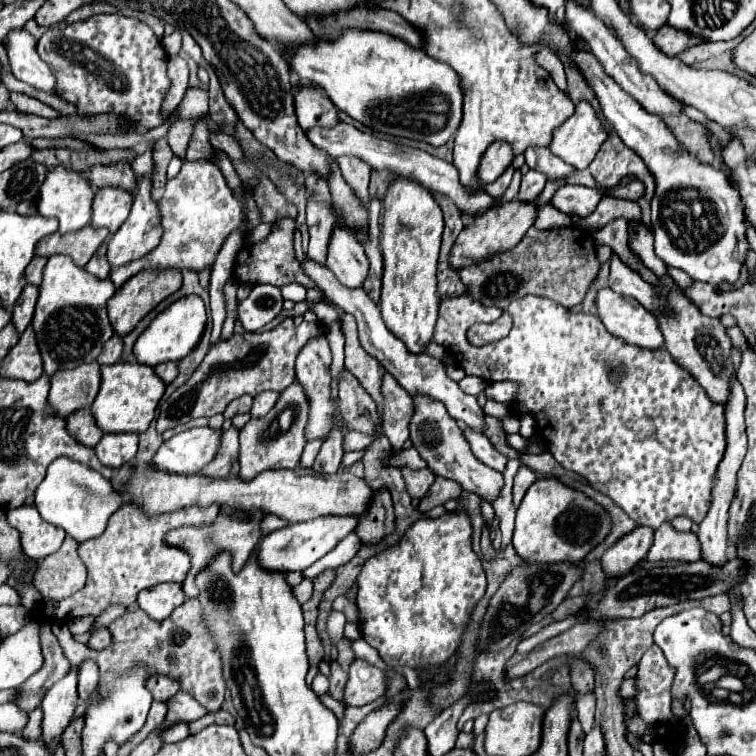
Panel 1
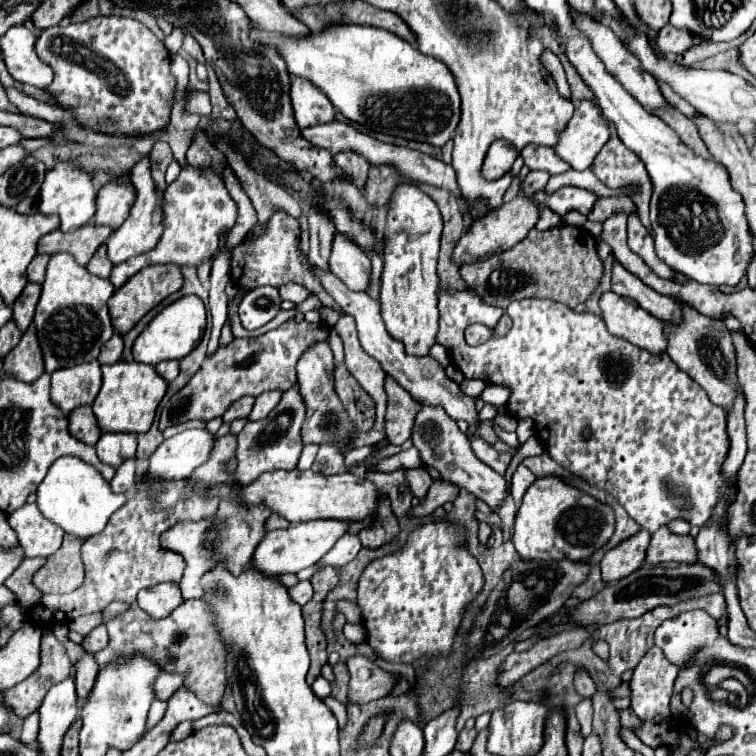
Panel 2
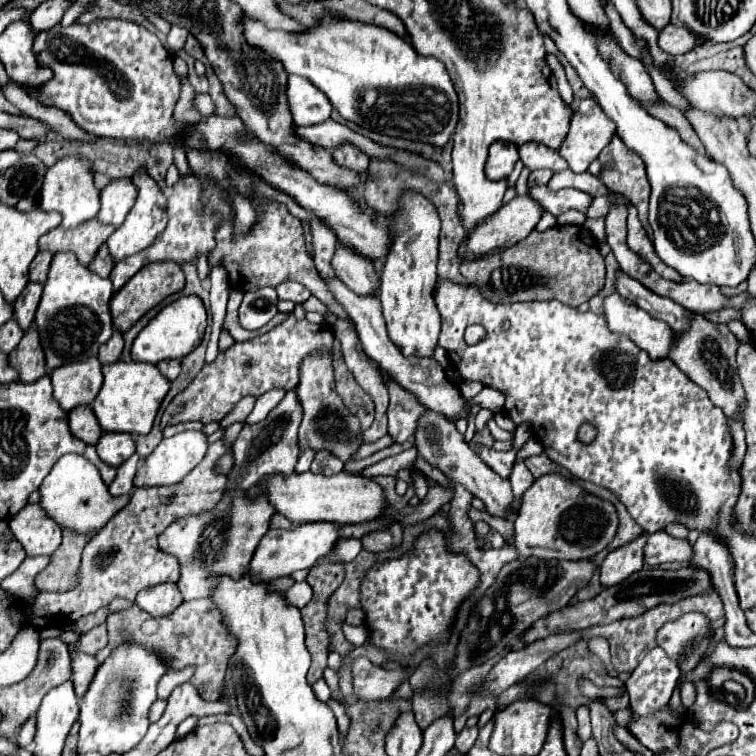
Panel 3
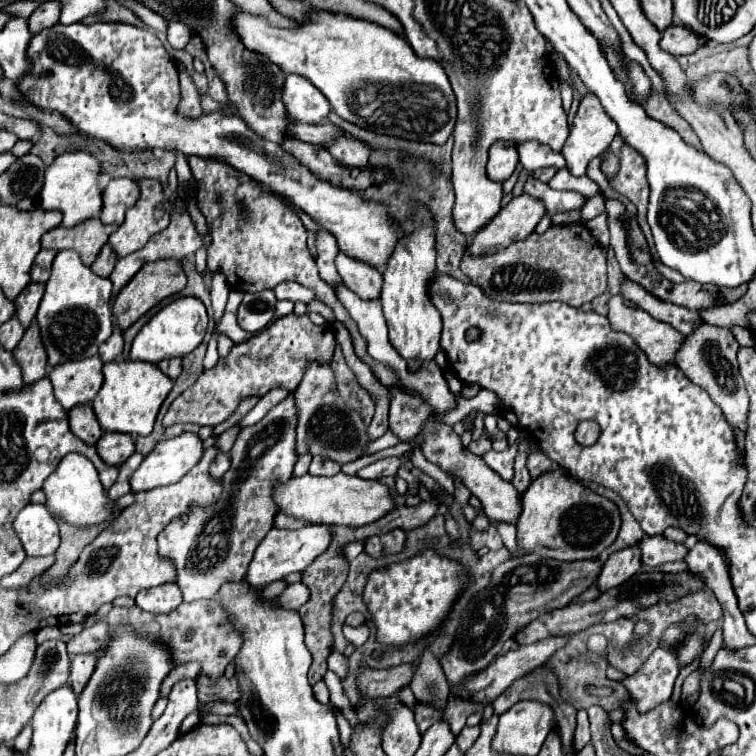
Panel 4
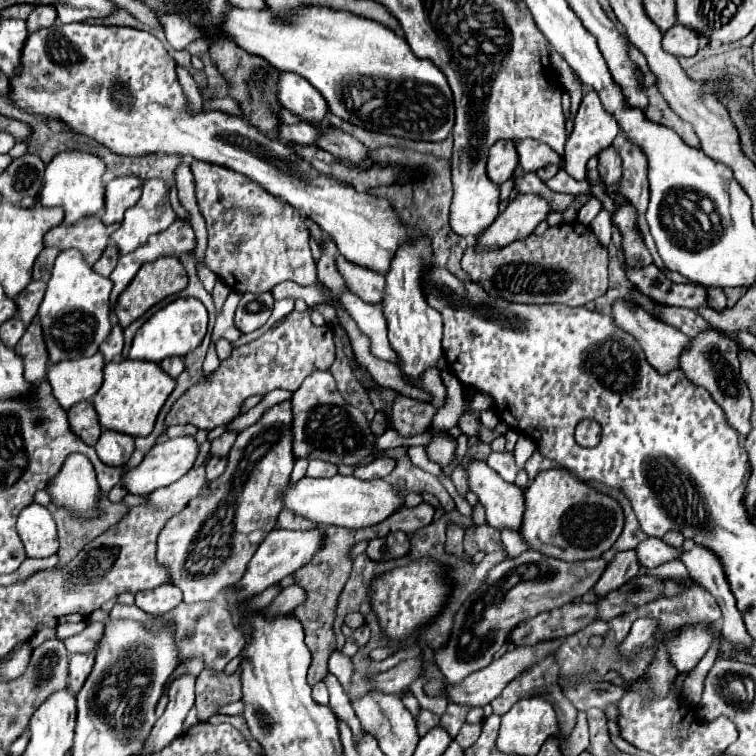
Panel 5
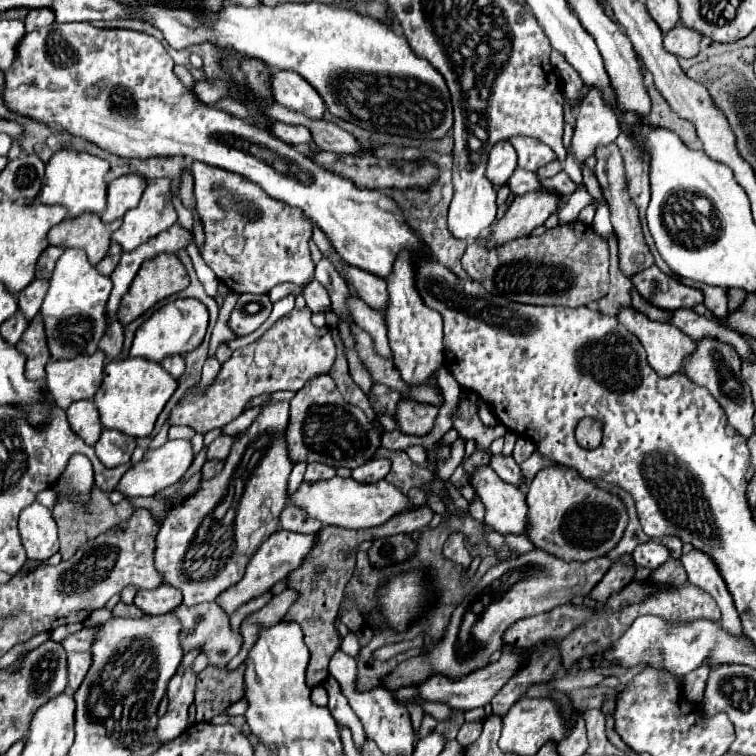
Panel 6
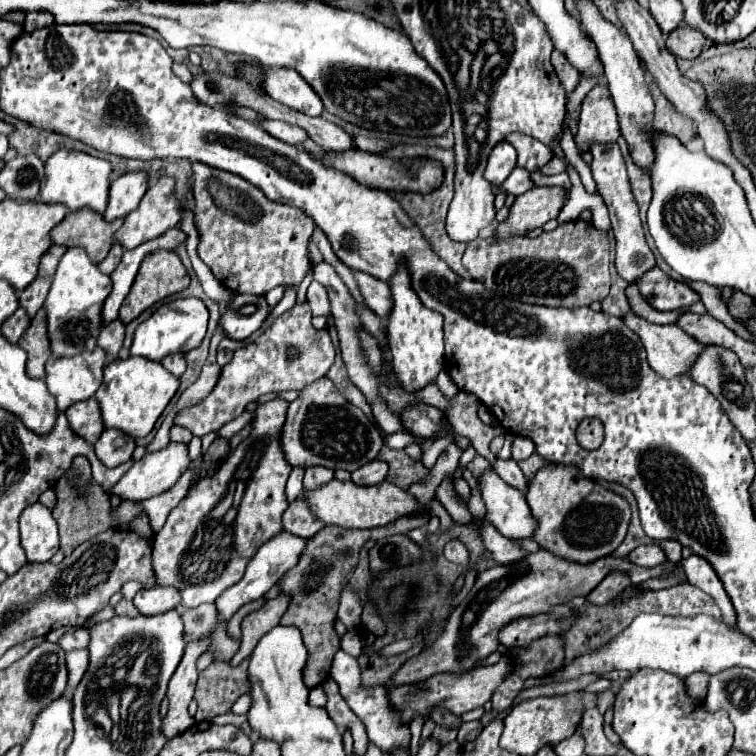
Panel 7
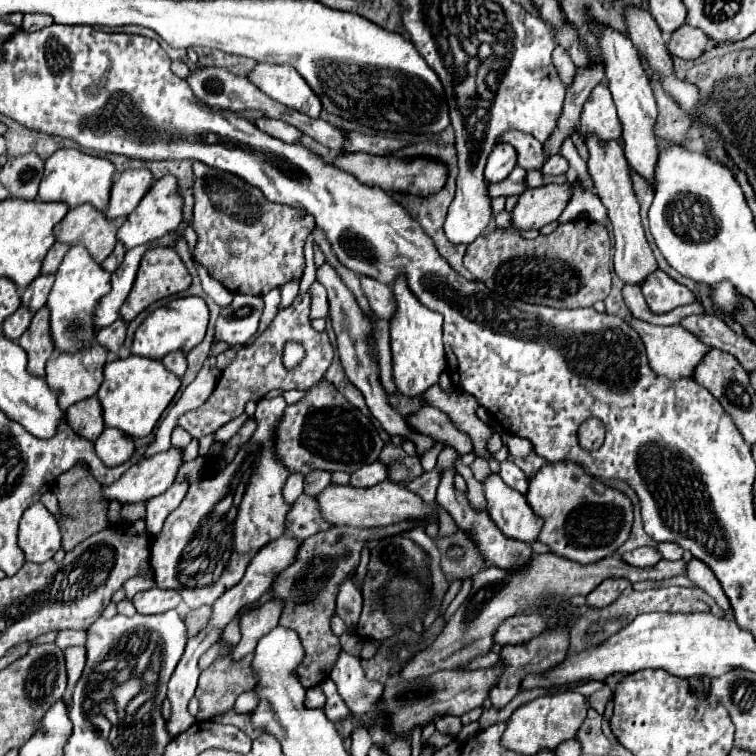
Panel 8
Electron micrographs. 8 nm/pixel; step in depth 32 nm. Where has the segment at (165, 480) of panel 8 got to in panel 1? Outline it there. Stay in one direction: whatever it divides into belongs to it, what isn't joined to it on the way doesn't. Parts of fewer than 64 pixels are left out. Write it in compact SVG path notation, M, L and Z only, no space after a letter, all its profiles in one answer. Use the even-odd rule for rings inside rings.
M210 426L180 432L160 446L152 466L156 466L156 470L192 474L212 462L218 454L222 434L224 432L220 428Z

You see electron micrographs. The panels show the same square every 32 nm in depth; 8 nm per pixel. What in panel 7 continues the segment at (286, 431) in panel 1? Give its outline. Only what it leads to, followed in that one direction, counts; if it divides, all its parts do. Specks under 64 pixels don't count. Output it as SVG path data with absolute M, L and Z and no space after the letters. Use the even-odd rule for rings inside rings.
M274 398L256 408L256 418L252 422L252 434L240 442L232 450L232 454L224 460L216 476L202 478L192 486L188 496L168 514L166 524L154 536L154 552L152 564L158 576L160 586L174 586L182 594L182 602L188 608L200 606L204 602L214 602L226 588L234 586L242 580L246 564L258 552L258 548L282 532L282 512L288 508L288 500L284 498L284 486L292 466L284 458L282 450L282 426L288 412L288 402Z

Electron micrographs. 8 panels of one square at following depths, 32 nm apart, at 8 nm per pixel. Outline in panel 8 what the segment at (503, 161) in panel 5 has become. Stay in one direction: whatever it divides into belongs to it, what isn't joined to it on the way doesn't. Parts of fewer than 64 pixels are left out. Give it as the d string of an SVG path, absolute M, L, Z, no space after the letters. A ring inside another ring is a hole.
M498 142L488 156L484 178L488 182L502 182L514 170L514 166L516 166L516 150L506 142Z

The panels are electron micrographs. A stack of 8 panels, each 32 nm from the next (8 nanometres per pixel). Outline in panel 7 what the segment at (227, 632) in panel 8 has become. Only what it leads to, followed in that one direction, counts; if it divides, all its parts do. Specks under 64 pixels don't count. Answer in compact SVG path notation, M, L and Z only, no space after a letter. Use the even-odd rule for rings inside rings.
M260 598L242 606L228 621L227 630L232 638L241 638L240 623L249 613L260 609L266 603L266 599Z

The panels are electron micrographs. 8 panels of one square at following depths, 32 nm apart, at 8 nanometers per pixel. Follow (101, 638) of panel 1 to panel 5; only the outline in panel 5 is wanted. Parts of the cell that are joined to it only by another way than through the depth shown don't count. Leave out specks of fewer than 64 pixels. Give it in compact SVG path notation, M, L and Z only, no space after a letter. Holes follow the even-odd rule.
M94 622L94 624L88 624L80 634L76 636L70 636L64 640L66 644L66 650L72 654L72 652L94 652L98 642L102 640L102 634L104 634L104 622Z

